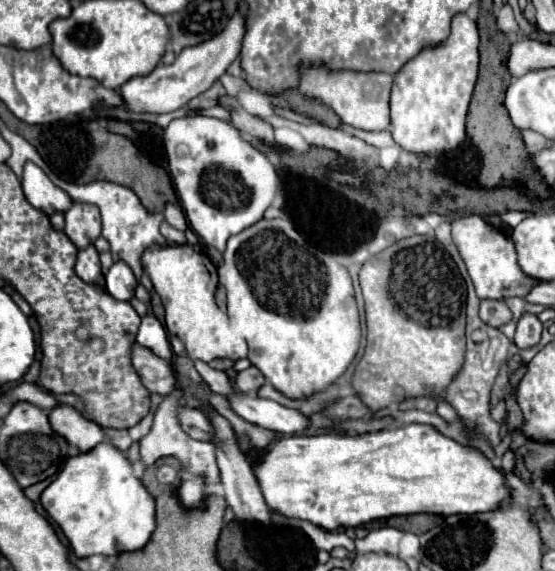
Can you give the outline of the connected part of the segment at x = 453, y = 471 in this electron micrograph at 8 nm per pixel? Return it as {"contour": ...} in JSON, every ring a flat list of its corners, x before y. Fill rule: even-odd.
{"contour":[[411,424,399,428,385,428,379,432,341,436,341,434,317,434,317,436,291,436,269,444,261,462,255,468,257,482,271,510,289,516,309,520,325,530,337,530,347,526,359,526,377,518,389,518,399,514,479,514,497,510,509,502,511,488,501,470,473,446,463,446,453,438,439,434,433,426]]}

